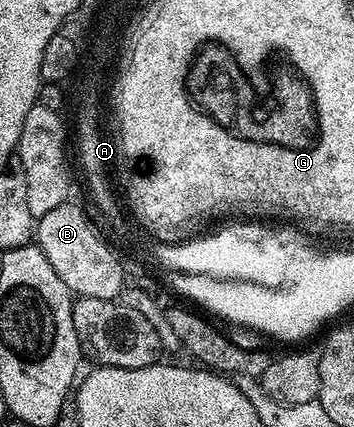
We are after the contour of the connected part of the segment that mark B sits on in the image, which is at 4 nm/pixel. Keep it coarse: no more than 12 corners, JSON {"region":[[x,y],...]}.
{"region":[[74,201],[36,220],[71,296],[117,300],[122,259]]}

